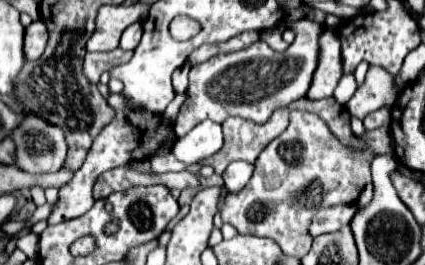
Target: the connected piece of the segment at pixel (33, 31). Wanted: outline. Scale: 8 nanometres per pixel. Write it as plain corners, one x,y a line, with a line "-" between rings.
32,21
32,25
26,29
24,37
24,53
28,61
36,61
48,43
48,29
42,21

